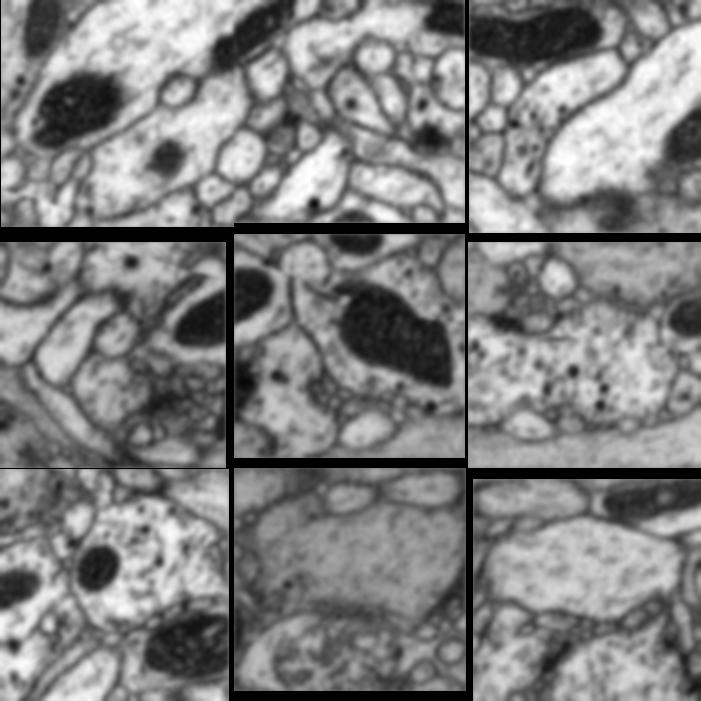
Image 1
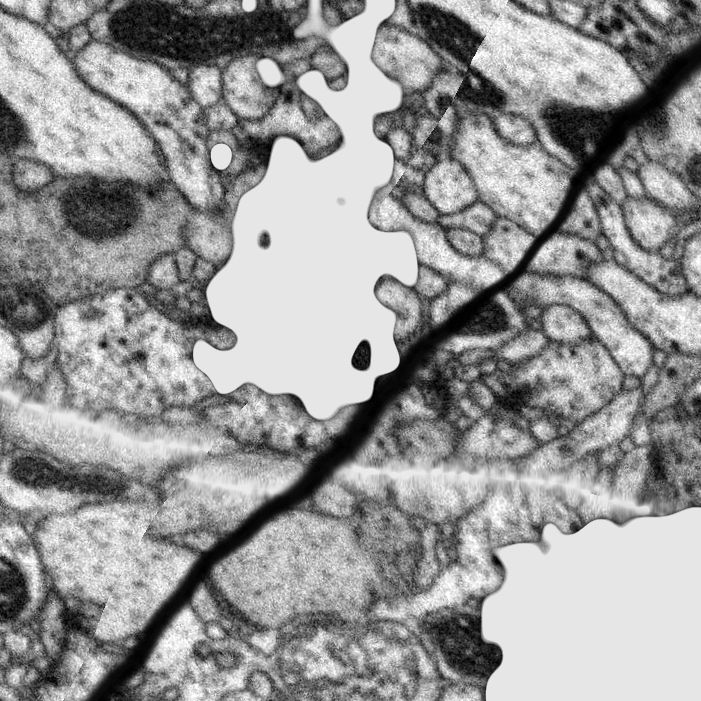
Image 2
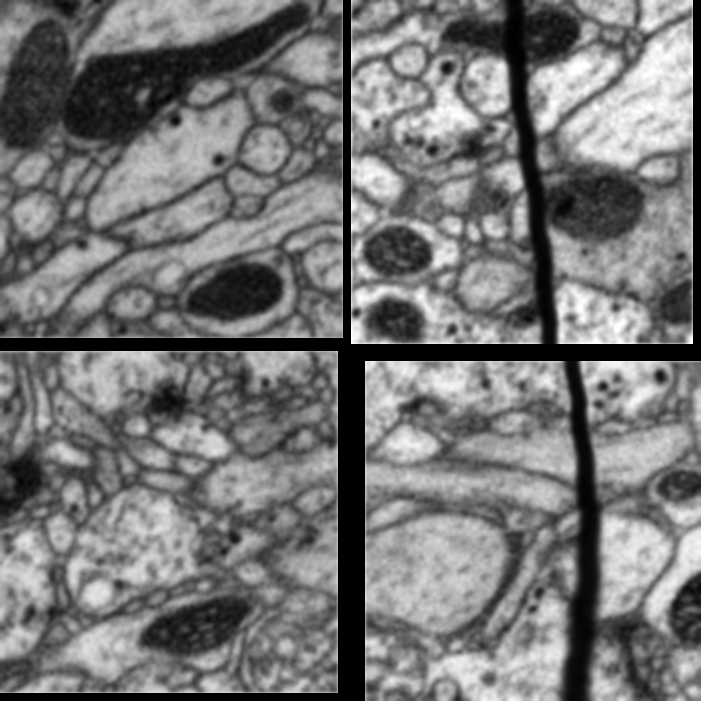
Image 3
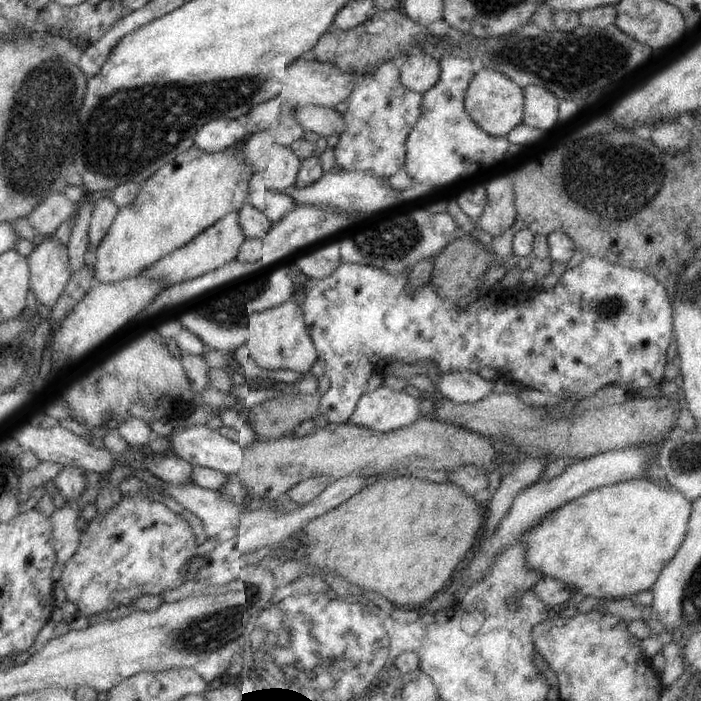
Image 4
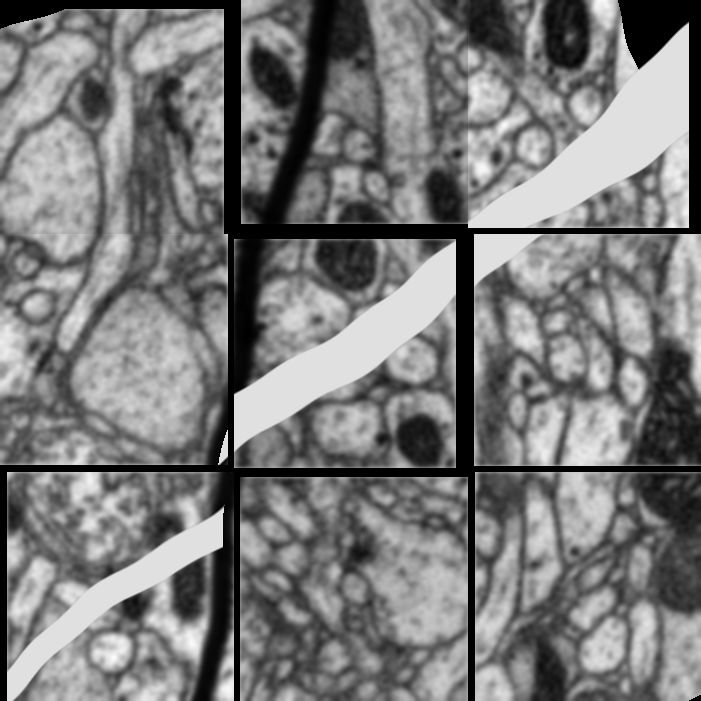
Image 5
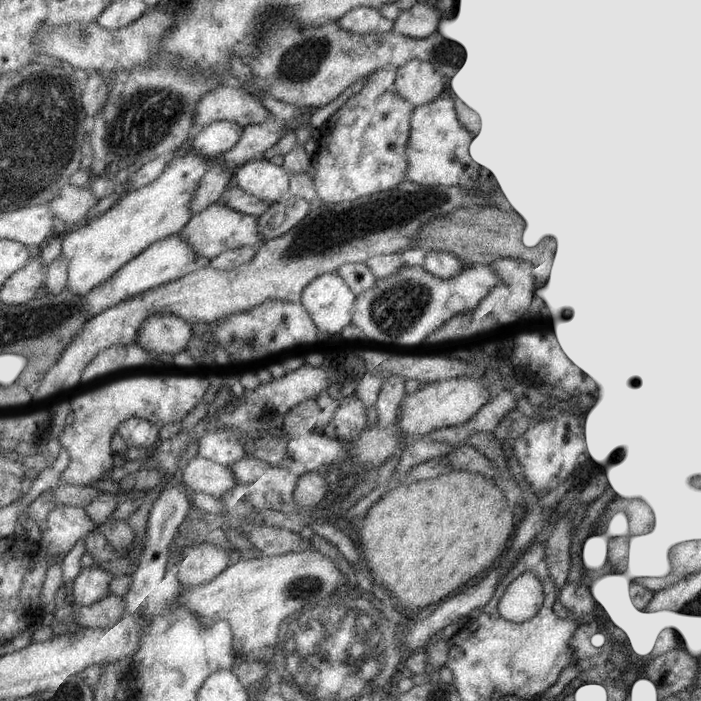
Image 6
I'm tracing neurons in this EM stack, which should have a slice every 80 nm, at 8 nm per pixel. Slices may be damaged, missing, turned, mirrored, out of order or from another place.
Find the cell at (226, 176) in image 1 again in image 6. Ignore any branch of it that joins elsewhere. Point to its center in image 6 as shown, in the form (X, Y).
(259, 177)

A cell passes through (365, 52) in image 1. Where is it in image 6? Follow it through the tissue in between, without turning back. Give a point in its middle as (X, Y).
(419, 83)

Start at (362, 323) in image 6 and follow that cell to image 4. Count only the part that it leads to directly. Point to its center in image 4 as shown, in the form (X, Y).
(390, 234)

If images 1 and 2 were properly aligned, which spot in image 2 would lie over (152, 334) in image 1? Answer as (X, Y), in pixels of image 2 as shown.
(537, 326)

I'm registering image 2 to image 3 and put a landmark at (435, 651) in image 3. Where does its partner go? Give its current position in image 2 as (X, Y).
(268, 643)

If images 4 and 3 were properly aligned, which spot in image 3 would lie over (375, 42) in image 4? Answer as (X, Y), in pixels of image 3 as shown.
(370, 31)

